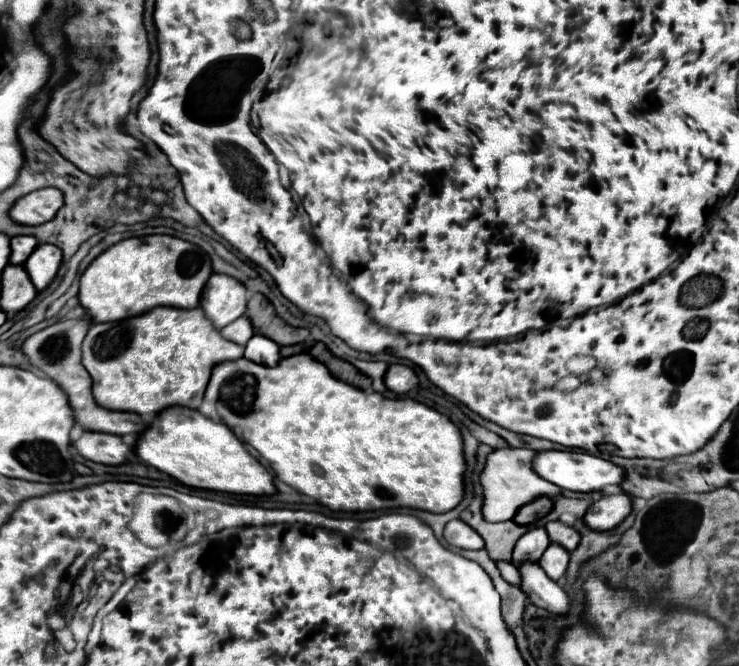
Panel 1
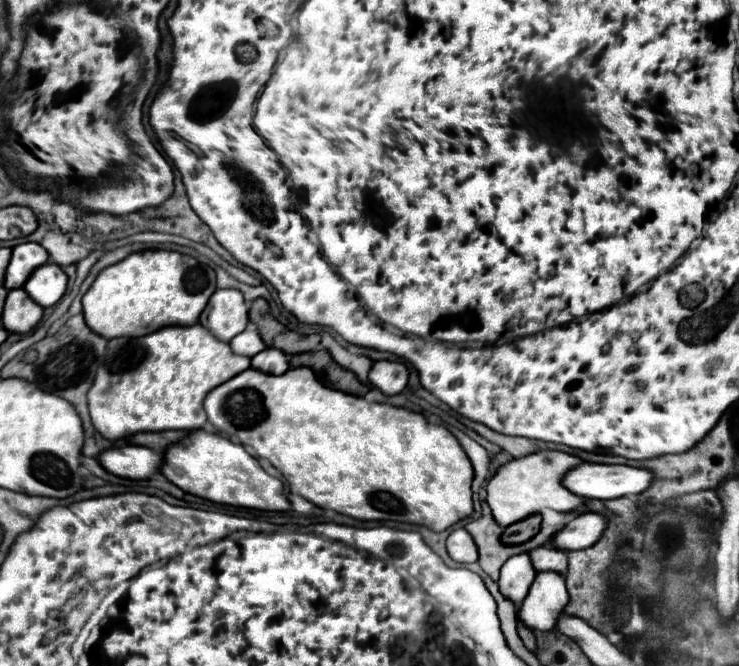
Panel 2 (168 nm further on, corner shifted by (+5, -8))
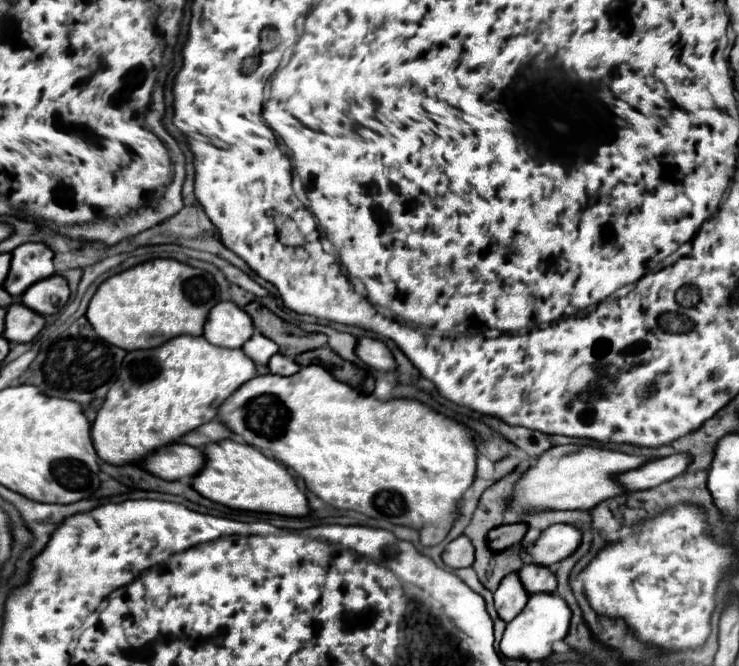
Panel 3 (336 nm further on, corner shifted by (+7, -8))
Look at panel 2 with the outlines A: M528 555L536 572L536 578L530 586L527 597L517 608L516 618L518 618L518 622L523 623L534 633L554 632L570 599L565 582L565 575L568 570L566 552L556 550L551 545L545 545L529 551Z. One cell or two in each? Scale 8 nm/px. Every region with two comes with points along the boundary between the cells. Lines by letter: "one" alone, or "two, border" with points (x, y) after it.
A: two, border (536, 573), (549, 570), (564, 576)

